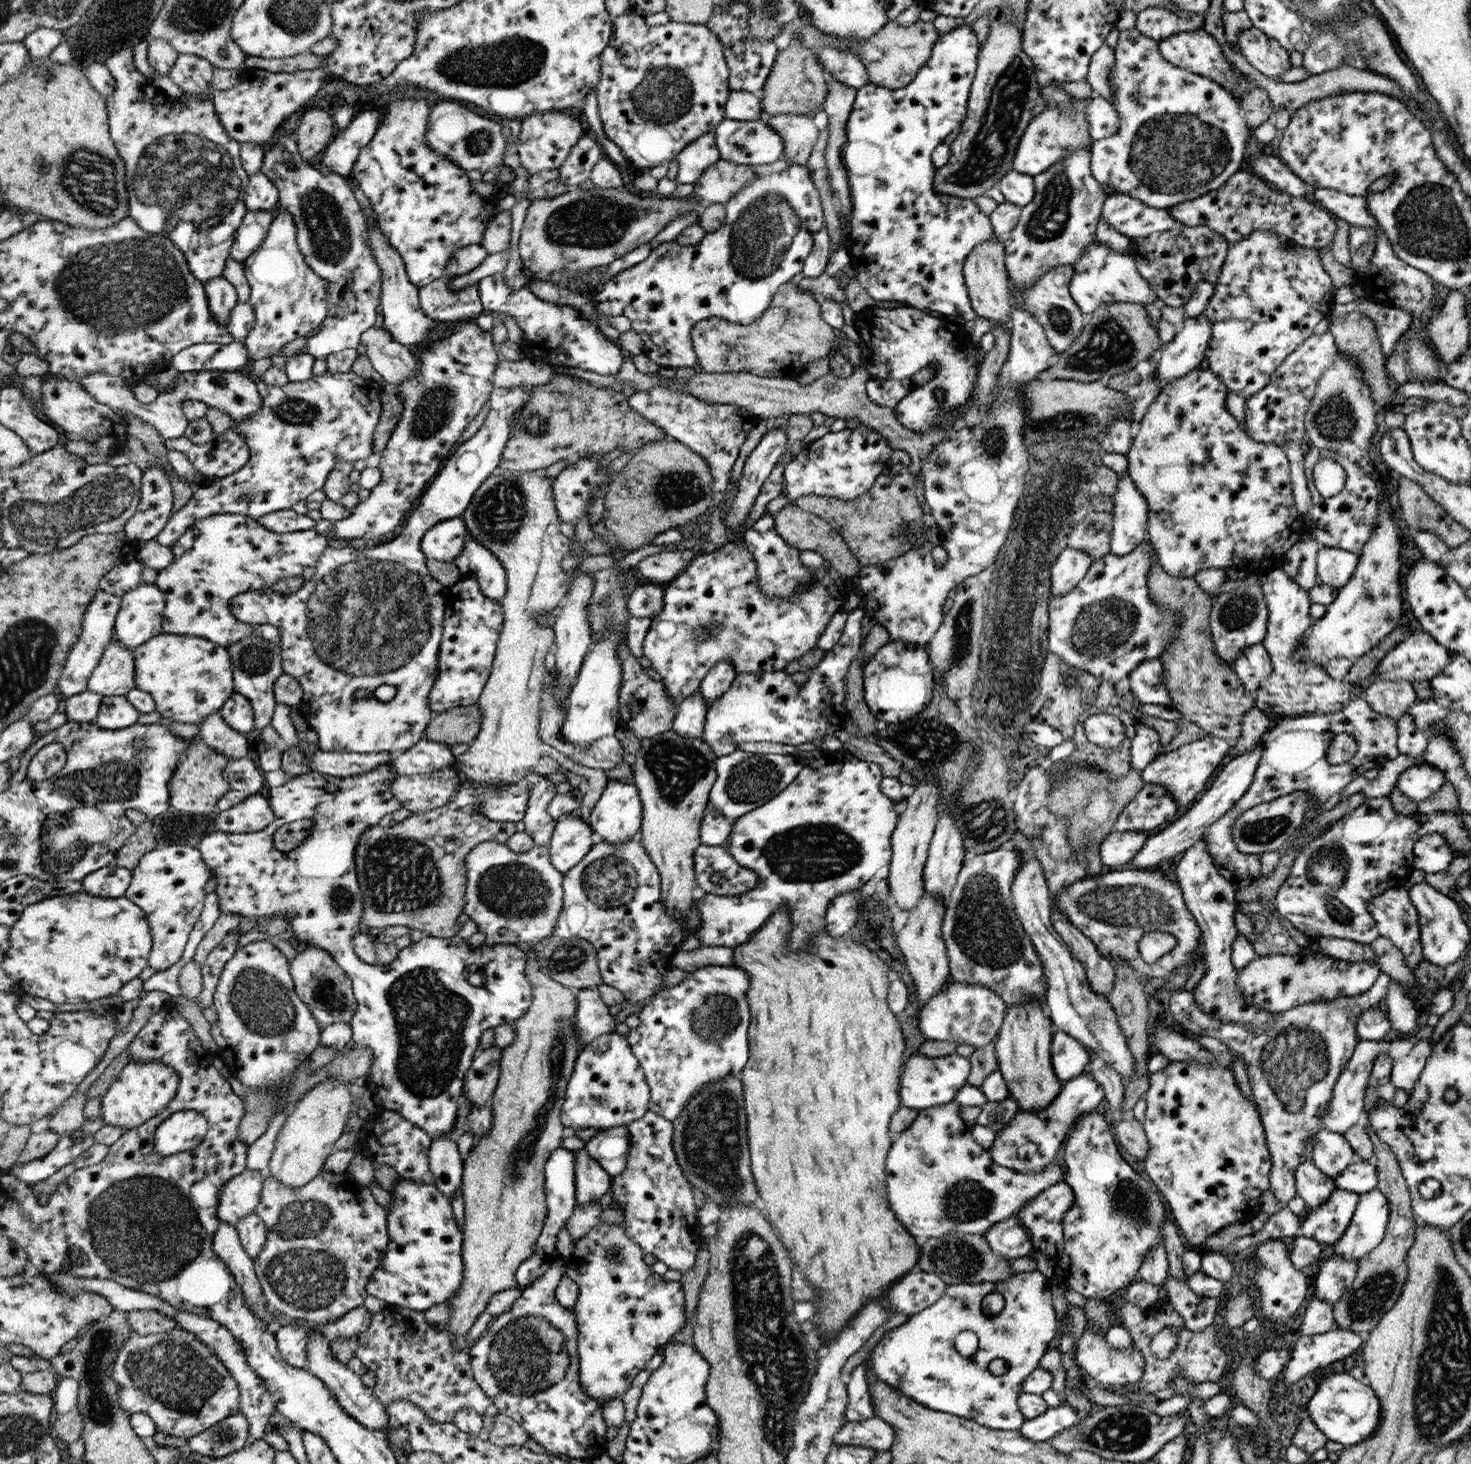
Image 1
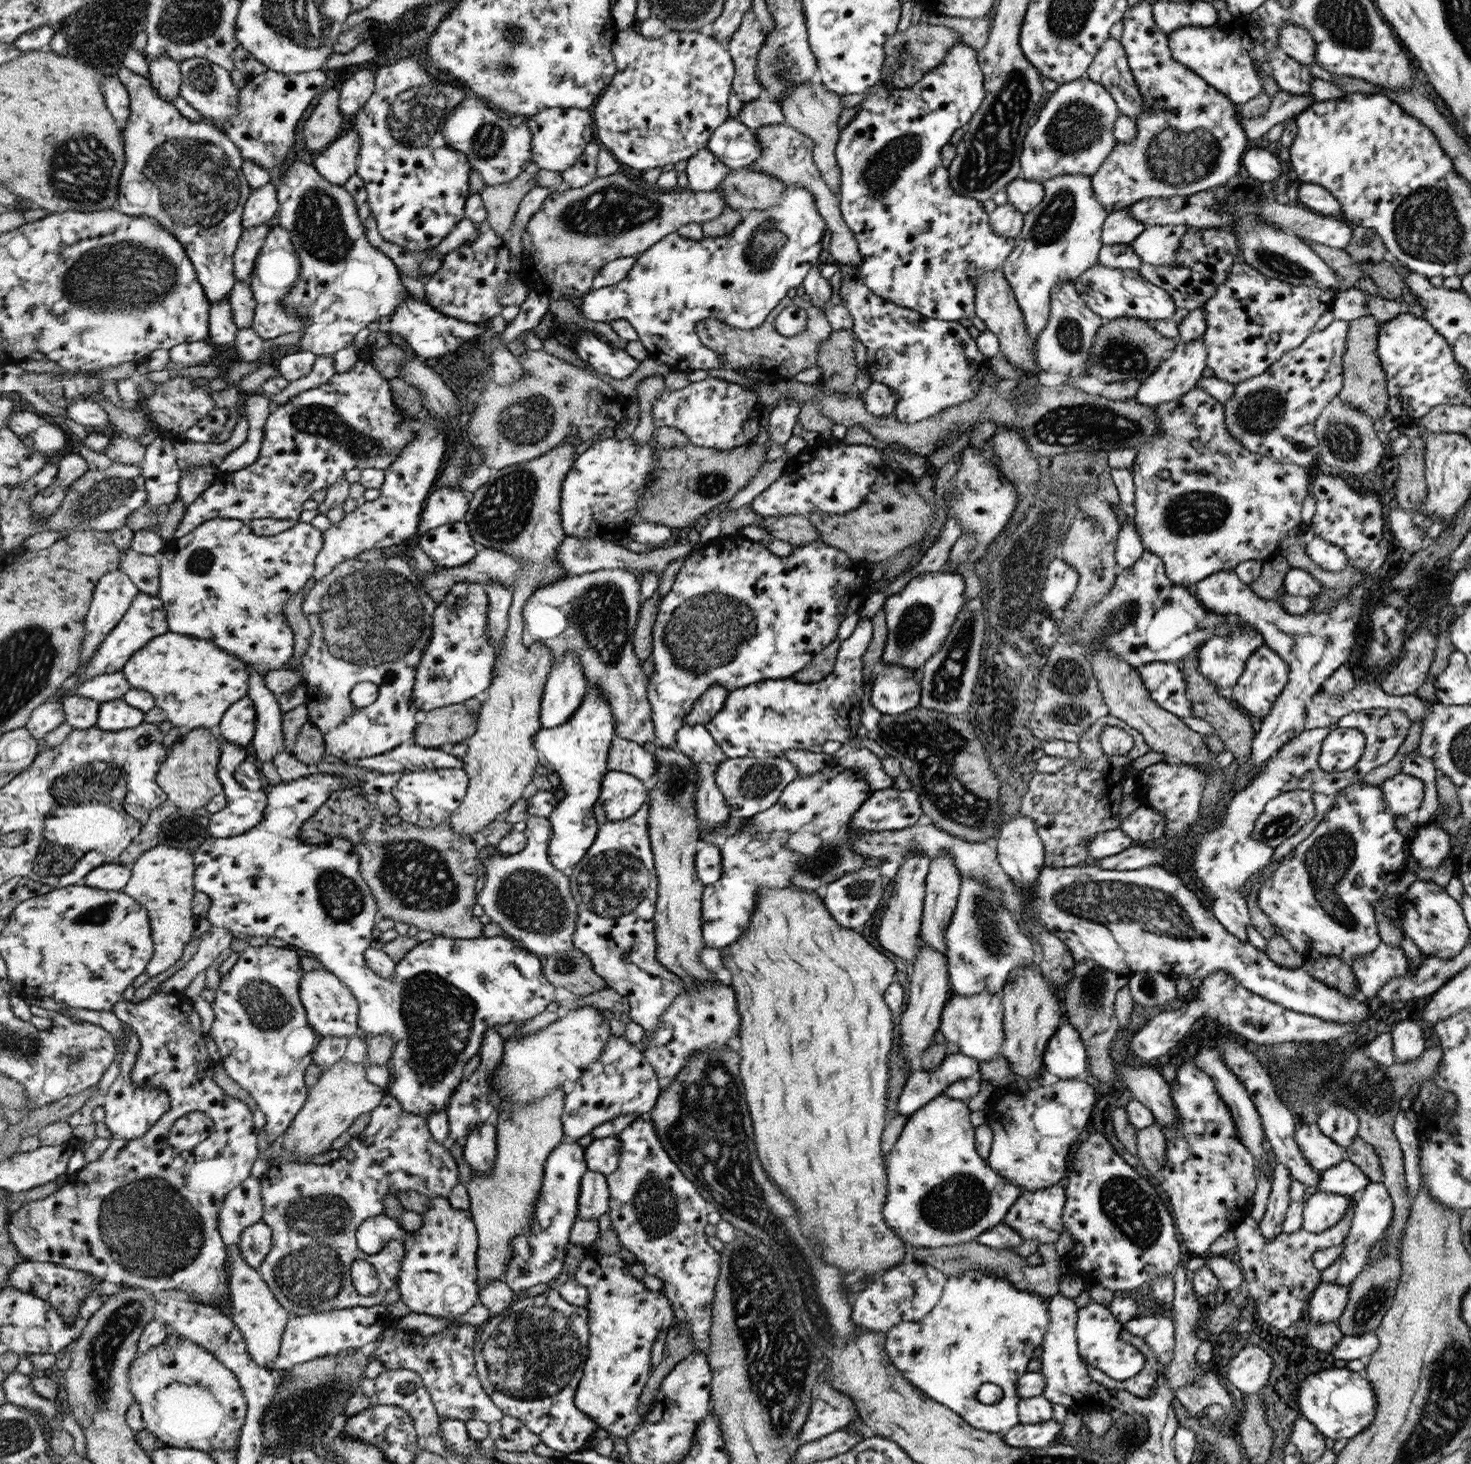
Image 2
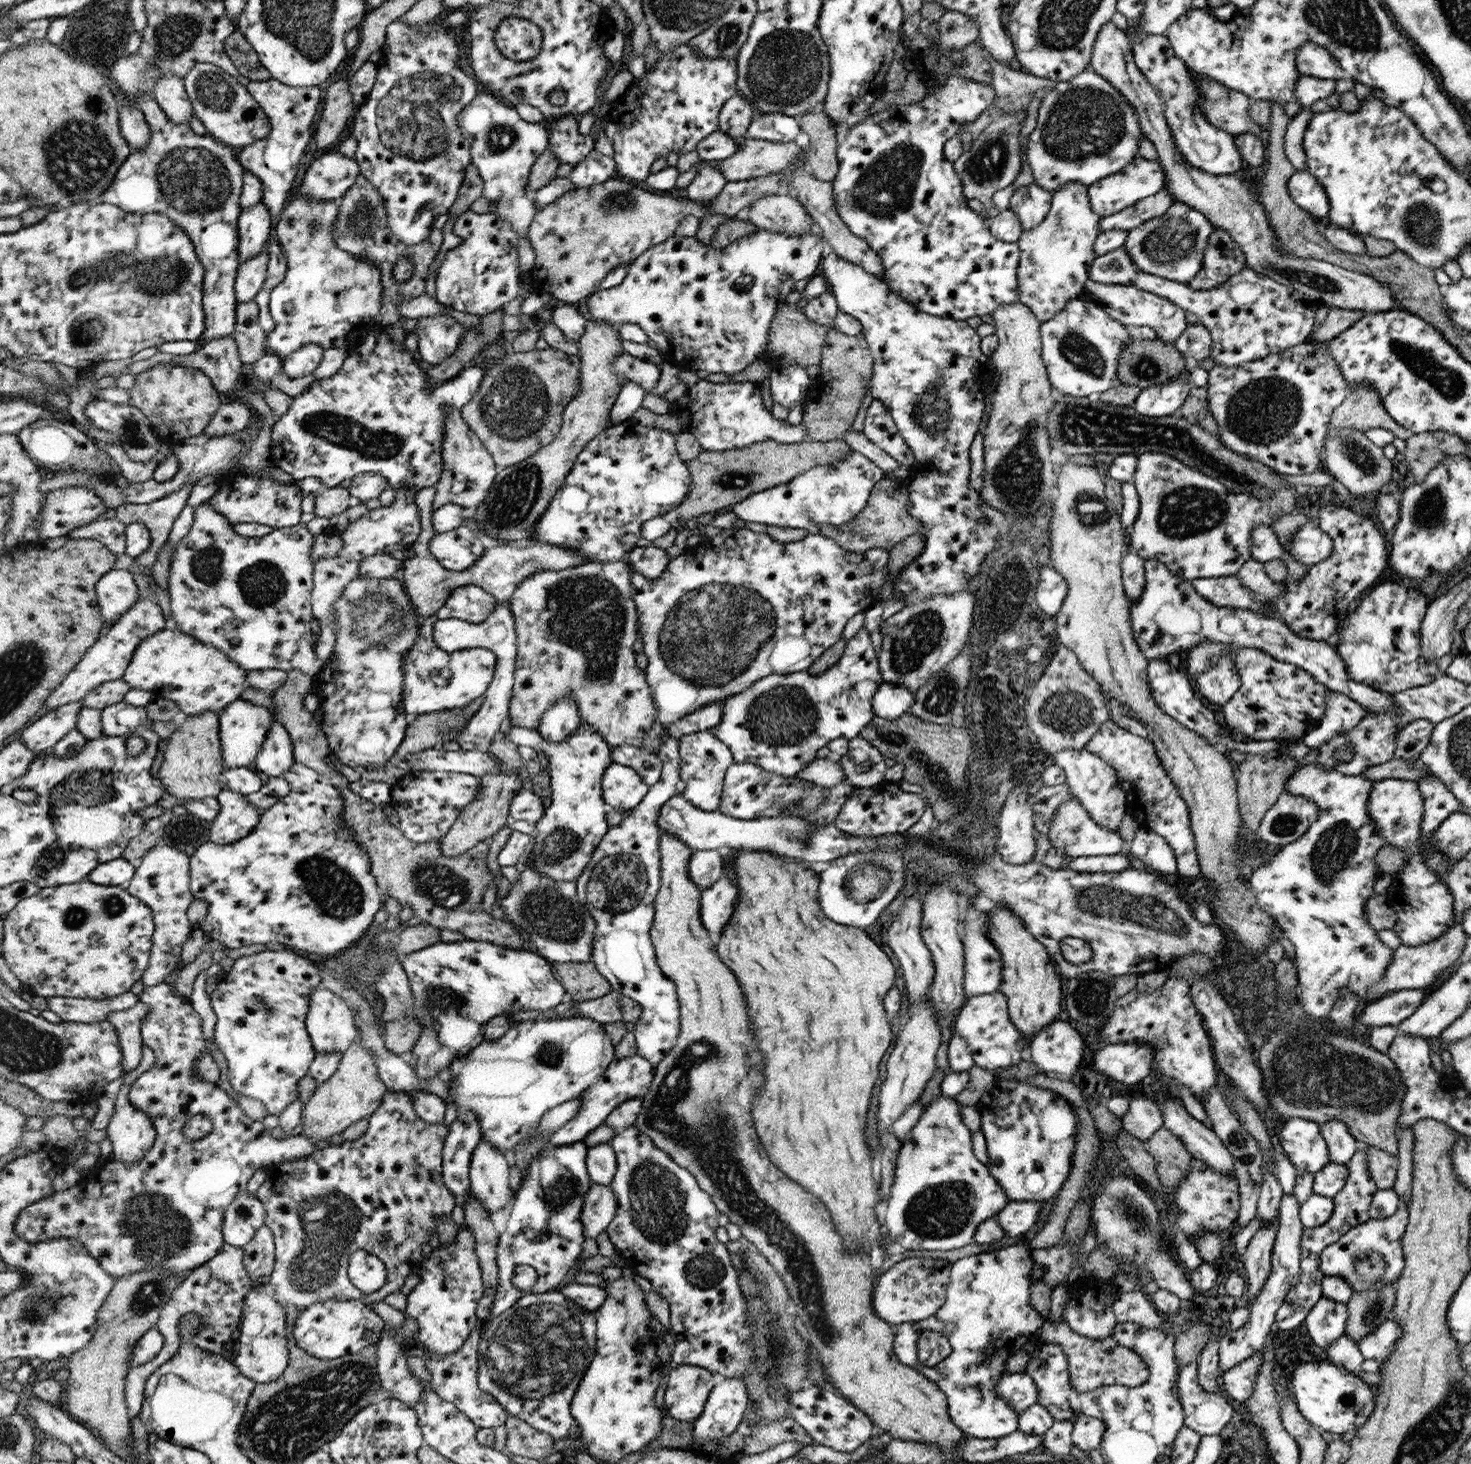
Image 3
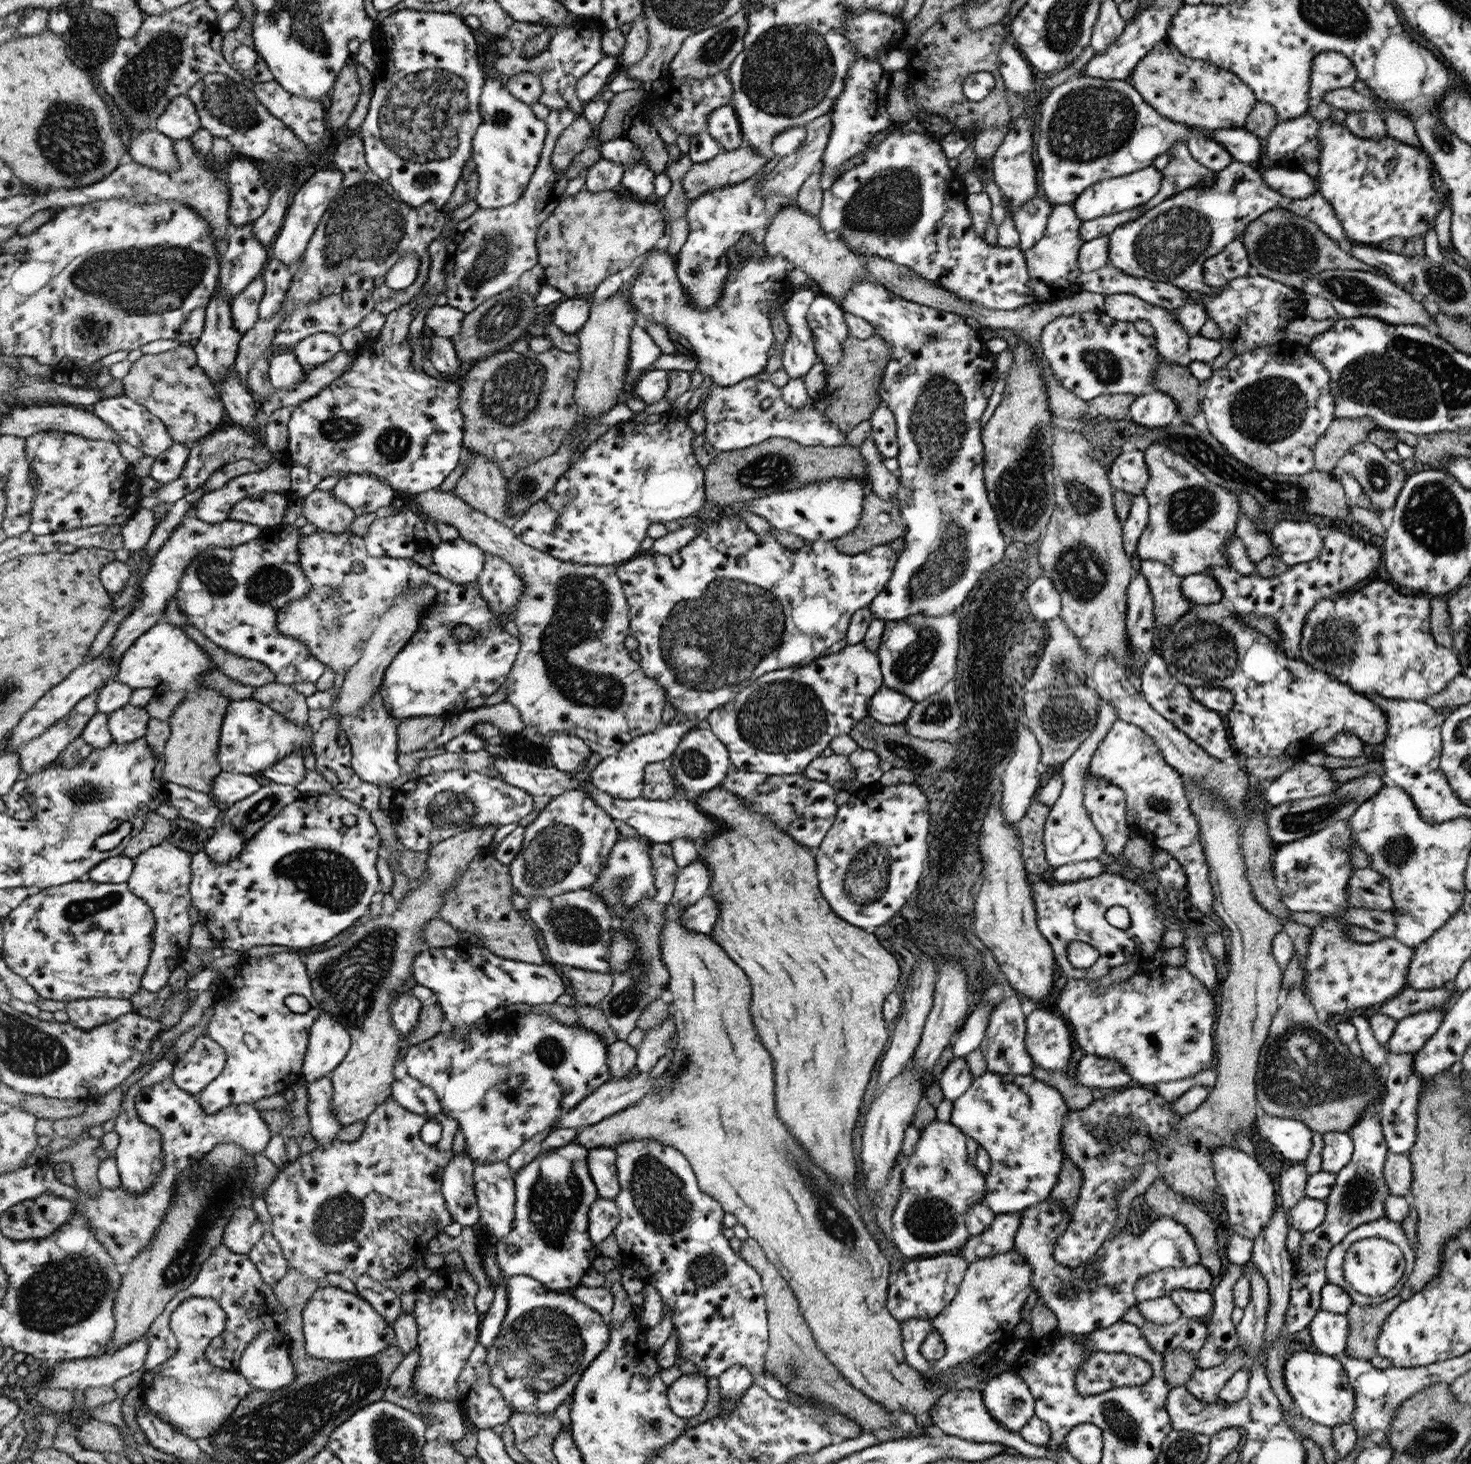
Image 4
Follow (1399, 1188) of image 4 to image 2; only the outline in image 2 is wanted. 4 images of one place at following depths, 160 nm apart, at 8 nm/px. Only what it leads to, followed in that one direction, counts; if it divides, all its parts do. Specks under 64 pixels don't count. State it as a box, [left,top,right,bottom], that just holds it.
[1346,1135,1383,1183]

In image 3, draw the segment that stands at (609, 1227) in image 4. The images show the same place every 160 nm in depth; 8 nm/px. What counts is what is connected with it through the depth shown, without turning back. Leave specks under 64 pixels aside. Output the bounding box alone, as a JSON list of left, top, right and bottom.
[581,1184,616,1238]

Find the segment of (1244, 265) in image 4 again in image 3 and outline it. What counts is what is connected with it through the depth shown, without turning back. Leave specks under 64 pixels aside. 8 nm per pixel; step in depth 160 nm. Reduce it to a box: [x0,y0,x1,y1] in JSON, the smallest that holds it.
[1187,228,1246,290]

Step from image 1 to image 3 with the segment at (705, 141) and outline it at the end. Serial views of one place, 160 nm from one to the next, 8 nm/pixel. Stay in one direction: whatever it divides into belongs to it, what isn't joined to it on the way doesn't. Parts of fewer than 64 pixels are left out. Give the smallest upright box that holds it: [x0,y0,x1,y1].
[686,162,727,203]

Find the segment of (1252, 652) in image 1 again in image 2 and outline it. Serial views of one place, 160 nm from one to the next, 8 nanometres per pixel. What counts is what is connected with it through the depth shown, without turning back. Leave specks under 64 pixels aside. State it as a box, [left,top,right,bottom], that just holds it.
[1229,645,1288,719]

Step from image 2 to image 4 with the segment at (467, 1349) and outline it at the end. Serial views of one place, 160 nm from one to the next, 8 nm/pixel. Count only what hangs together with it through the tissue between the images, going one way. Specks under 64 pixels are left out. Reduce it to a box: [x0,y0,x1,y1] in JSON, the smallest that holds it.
[459,1343,514,1429]

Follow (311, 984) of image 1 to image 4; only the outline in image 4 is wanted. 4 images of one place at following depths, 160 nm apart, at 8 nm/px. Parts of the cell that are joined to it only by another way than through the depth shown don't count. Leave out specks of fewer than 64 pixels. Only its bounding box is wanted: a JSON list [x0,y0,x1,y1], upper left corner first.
[302,1009,351,1083]

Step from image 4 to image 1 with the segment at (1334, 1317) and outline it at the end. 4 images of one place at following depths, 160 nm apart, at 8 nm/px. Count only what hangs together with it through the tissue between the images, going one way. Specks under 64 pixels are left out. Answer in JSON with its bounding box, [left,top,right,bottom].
[1314,1254,1358,1304]

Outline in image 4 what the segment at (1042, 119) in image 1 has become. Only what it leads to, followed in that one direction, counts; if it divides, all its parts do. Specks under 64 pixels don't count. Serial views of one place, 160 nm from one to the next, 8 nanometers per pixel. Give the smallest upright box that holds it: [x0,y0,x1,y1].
[1034,75,1188,206]

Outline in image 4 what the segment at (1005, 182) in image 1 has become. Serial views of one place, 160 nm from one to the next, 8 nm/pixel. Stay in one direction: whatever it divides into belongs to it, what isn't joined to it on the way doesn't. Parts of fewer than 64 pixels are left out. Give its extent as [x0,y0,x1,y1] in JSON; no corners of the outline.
[1013,196,1051,254]

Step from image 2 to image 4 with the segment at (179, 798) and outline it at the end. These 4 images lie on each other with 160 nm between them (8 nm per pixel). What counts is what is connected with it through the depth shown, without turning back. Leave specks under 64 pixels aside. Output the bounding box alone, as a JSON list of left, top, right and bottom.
[165,689,230,794]

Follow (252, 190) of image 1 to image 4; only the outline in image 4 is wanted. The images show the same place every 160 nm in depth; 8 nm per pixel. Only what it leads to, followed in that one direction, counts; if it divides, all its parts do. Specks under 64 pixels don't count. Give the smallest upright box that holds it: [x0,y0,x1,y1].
[218,222,268,300]

